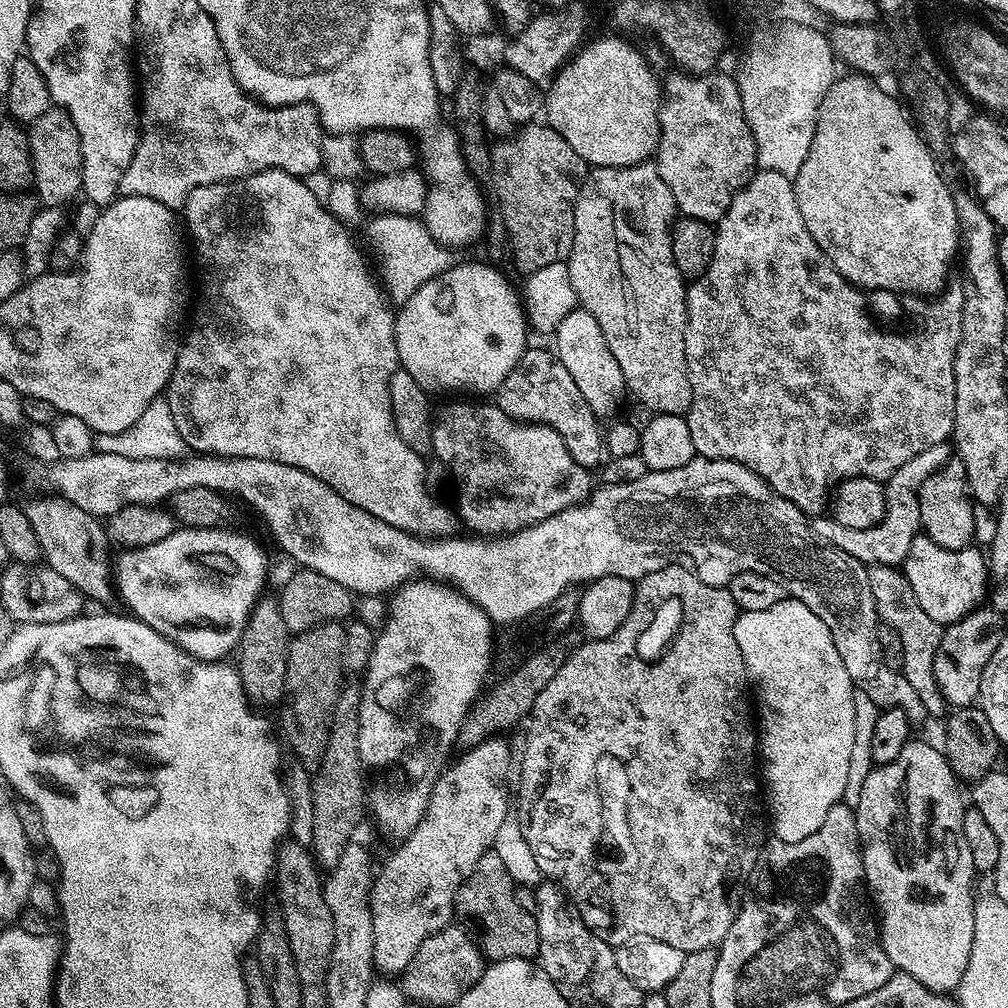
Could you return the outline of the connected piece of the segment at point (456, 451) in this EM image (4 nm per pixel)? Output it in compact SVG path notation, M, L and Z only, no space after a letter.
M495 403L488 404L444 404L434 412L432 421L432 452L435 459L441 460L447 467L451 479L456 479L456 504L455 511L458 513L459 519L469 528L469 533L475 534L480 538L495 538L497 536L509 536L511 532L521 532L524 528L534 526L540 520L550 518L554 514L558 514L562 510L572 508L576 504L583 504L594 491L594 476L589 469L583 468L578 462L574 462L574 458L570 456L563 438L555 432L548 424L525 423L523 420L515 420L513 417L507 416L501 408L496 407Z

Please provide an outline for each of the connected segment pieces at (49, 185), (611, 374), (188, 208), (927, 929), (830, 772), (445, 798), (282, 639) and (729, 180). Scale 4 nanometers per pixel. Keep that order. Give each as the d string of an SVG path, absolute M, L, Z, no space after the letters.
M58 107L49 108L42 118L31 121L27 129L28 141L30 142L30 154L32 155L32 178L34 181L34 195L43 207L59 208L72 195L77 195L82 186L82 146L80 145L80 135L70 120L64 113L64 109Z
M579 306L573 308L570 314L566 314L558 322L554 338L556 358L570 372L578 390L582 390L582 398L586 398L590 410L594 410L597 418L614 415L620 408L620 399L626 396L624 375L618 366L618 358L614 358L606 342L606 334L602 334L602 326L598 326L598 321L594 319L594 314Z
M267 168L258 174L250 174L241 180L227 180L221 184L198 186L185 200L182 209L182 220L183 223L184 220L188 223L188 232L192 235L192 244L196 247L196 260L200 263L200 301L196 304L196 313L193 316L191 313L190 324L192 320L192 329L189 332L187 329L186 335L183 337L180 352L176 355L176 369L172 371L172 377L168 380L168 387L166 389L166 399L170 410L173 412L178 432L187 441L187 447L196 454L266 458L274 462L286 462L286 466L298 466L298 470L306 470L306 474L314 474L314 478L326 482L326 486L330 486L330 490L338 490L338 494L342 494L342 498L346 498L346 502L350 502L354 506L359 506L360 509L366 510L366 514L374 514L374 518L382 518L382 522L390 522L390 526L394 526L403 532L409 532L411 536L423 536L425 538L455 537L457 535L456 524L458 528L457 513L449 505L448 509L446 505L440 504L444 502L441 502L429 492L428 487L424 484L425 457L421 453L410 450L410 446L406 446L406 442L402 442L402 438L394 426L392 403L390 402L390 378L396 373L397 368L400 367L400 359L398 358L398 346L396 345L396 318L393 305L381 287L381 282L374 271L373 265L371 263L368 265L367 258L360 253L360 248L356 245L356 240L352 237L351 230L346 226L348 224L332 212L329 212L325 208L325 201L319 195L316 197L312 193L311 186L308 184L311 183L305 182L299 176L292 176L289 172L284 172L280 168Z
M913 738L906 746L902 746L902 754L894 758L894 762L886 762L873 767L870 774L866 774L866 782L862 782L862 798L858 798L856 813L856 825L860 835L860 853L864 863L864 882L867 895L874 905L875 915L878 917L878 935L880 944L886 950L893 969L896 972L910 974L910 978L918 978L922 986L926 986L932 992L945 994L956 990L962 982L962 976L970 962L971 943L974 940L975 922L975 891L974 885L978 880L978 873L974 866L974 858L970 858L970 846L966 846L966 834L962 834L962 818L966 807L965 801L960 801L956 775L952 767L948 765L948 759L939 747L927 744L924 740Z
M787 598L770 606L768 610L755 610L749 612L741 611L734 622L734 642L738 642L738 650L742 650L744 665L748 671L748 678L751 687L754 689L754 700L760 703L760 712L758 708L758 768L762 773L762 796L766 801L766 816L772 819L772 833L775 839L782 842L802 842L809 834L814 834L818 826L822 826L822 821L826 819L826 814L830 814L830 806L841 803L844 799L846 790L846 777L850 770L850 754L854 751L854 694L853 682L850 674L846 674L846 665L842 663L842 658L838 654L838 646L834 646L834 638L810 610L800 600Z
M500 734L487 736L478 746L461 751L461 756L441 771L418 826L373 879L373 962L377 973L403 974L424 939L453 923L456 891L478 858L495 845L502 822L510 816L508 771L514 768L514 749L503 739Z
M275 599L257 600L238 645L238 653L240 652L238 671L245 697L253 701L256 699L260 704L276 704L279 700L281 703L285 699L284 683L286 682L289 639L290 633L286 622L282 622L279 603Z
M672 70L662 84L660 145L654 163L674 194L677 209L689 220L719 222L737 192L758 171L754 134L743 116L739 83L716 75Z

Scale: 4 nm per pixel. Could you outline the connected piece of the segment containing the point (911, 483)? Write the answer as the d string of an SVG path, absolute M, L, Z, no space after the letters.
M947 443L938 446L929 446L922 450L922 454L914 454L910 462L903 466L898 466L894 474L888 477L884 484L884 497L886 498L886 510L882 522L870 526L866 530L850 530L842 527L836 520L821 514L815 517L814 531L821 540L830 543L835 548L846 550L854 558L858 558L864 565L891 564L893 566L903 565L906 554L910 552L910 542L921 535L920 507L918 498L920 497L920 487L934 470L938 470L950 458L950 448Z

